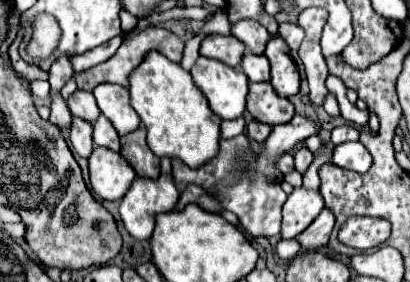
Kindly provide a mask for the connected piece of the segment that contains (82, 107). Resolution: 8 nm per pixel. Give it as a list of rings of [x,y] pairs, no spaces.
[[[76,90],[68,100],[68,108],[74,116],[78,116],[86,122],[94,122],[100,116],[100,108],[96,106],[96,98],[92,92]]]

